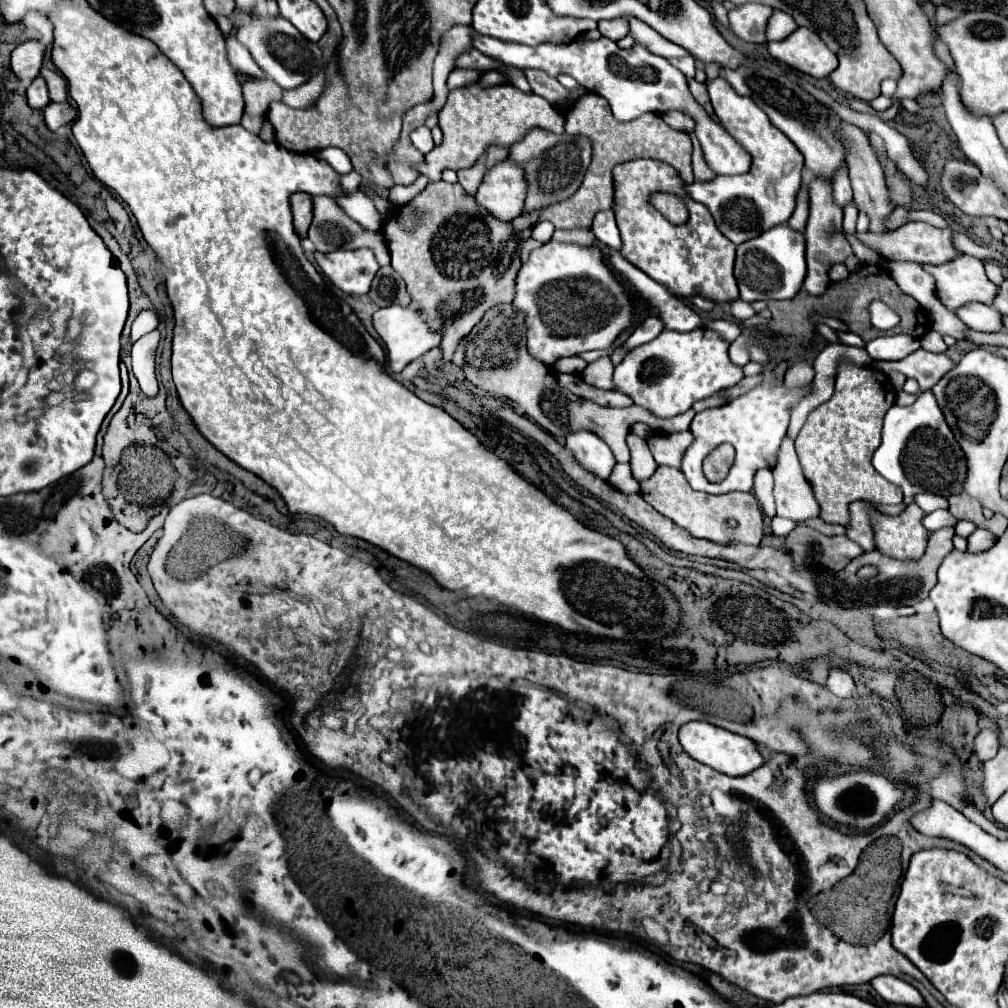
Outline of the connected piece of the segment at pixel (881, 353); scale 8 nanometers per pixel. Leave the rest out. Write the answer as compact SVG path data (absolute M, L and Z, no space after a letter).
M905 334L880 336L866 343L872 360L900 360L920 347L919 339Z

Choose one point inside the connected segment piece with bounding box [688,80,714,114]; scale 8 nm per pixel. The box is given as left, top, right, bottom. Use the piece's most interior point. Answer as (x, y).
(699, 90)

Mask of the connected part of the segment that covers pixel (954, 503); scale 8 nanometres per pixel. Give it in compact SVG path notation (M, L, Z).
M960 492L960 494L954 494L950 496L950 514L956 518L956 520L974 520L976 524L984 522L984 516L982 516L982 506L980 502L972 496L968 496L966 492Z

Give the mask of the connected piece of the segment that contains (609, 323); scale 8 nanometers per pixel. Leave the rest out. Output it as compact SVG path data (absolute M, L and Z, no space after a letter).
M556 240L532 250L530 260L522 264L516 278L514 306L526 314L528 350L548 366L552 366L562 356L576 356L586 350L608 350L622 332L630 330L636 324L634 300L628 288L606 264L602 250L596 246L566 244Z

